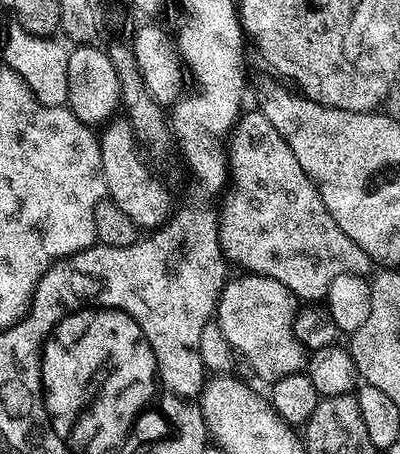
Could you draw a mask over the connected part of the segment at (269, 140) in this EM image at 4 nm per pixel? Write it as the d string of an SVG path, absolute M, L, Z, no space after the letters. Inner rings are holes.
M245 111L230 139L232 146L227 147L226 158L230 163L230 182L236 189L224 212L222 208L220 244L224 247L225 257L233 265L241 264L244 267L241 269L249 273L282 282L282 286L286 286L286 290L290 290L300 302L323 301L330 290L330 282L342 274L367 277L373 271L372 259L342 232L334 218L330 218L330 210L326 210L326 202L322 202L316 184L306 170L302 170L298 158L294 158L294 150L286 146L286 138L270 126L263 112Z

